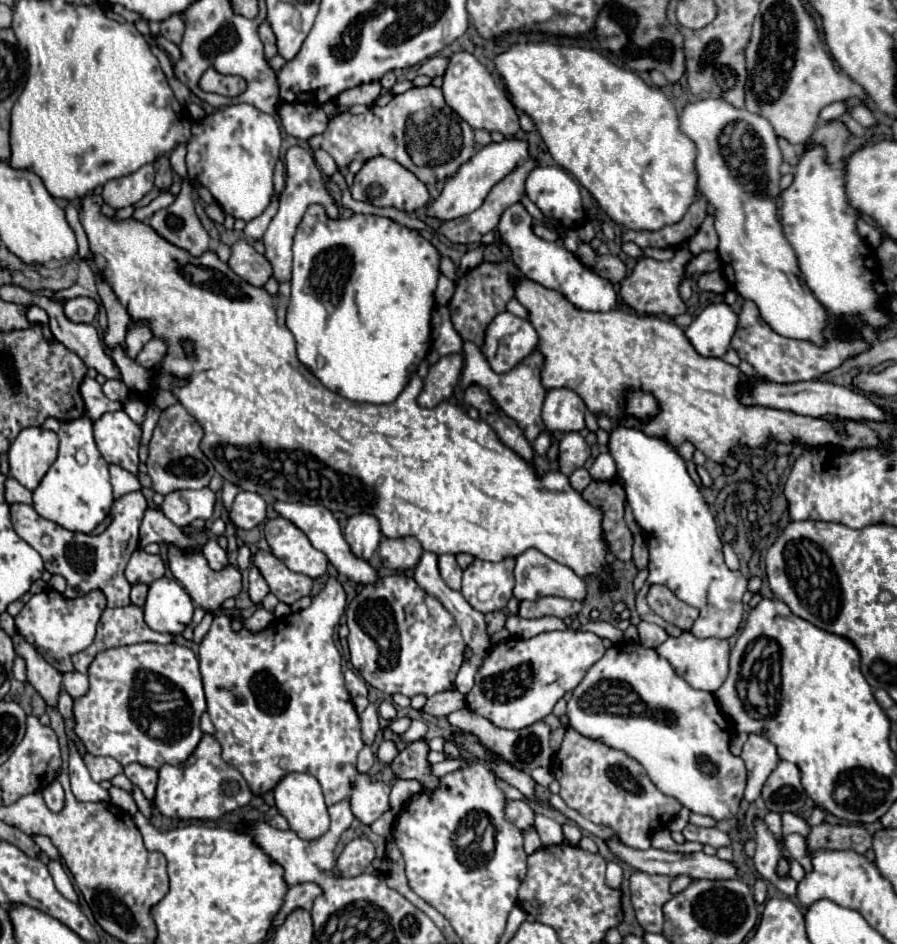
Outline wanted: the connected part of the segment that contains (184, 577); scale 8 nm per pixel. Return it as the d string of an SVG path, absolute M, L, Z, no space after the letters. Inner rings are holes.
M168 544L168 568L172 576L186 588L194 606L207 611L219 609L226 599L236 597L242 589L242 572L236 566L228 564L222 570L212 570L202 552L188 552L174 544Z

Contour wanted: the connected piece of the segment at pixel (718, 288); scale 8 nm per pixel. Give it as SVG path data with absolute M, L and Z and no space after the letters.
M720 272L702 274L698 284L700 284L702 290L708 290L708 292L726 292L728 290L728 284L726 284L726 280L724 280L724 276Z

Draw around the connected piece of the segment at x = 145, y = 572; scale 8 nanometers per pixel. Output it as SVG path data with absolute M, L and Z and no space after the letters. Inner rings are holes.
M136 550L126 566L126 580L130 584L138 584L138 582L150 584L150 582L162 578L164 572L166 572L166 568L158 554L154 556L144 550Z

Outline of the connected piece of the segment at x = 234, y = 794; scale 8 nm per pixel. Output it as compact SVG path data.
M204 734L194 754L180 766L164 764L158 770L158 784L152 806L164 818L178 818L178 820L218 820L220 816L246 806L252 800L252 792L242 778L242 774L226 764L220 758L220 744L214 736Z

